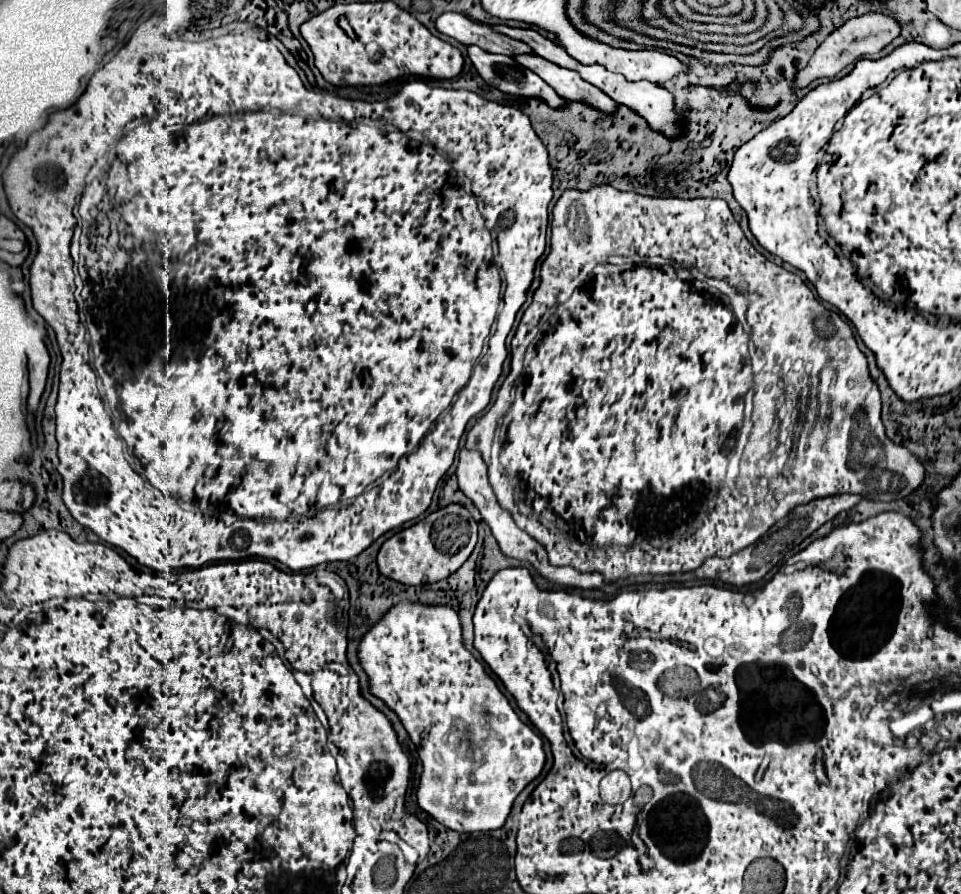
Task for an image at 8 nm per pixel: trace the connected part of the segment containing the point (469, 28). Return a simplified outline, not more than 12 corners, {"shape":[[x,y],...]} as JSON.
{"shape":[[441,14],[437,30],[493,54],[533,54],[531,46],[461,14]]}

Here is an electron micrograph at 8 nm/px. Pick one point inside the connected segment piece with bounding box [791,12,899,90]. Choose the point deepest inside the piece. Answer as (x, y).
(862, 37)

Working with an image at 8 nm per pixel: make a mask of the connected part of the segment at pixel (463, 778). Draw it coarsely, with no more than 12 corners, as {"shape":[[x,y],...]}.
{"shape":[[399,602],[357,658],[423,764],[417,804],[503,828],[541,736],[463,646]]}

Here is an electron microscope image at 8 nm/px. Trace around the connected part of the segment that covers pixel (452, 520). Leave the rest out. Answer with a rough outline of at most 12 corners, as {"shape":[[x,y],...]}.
{"shape":[[449,504],[393,534],[383,576],[419,586],[473,552],[477,522]]}

